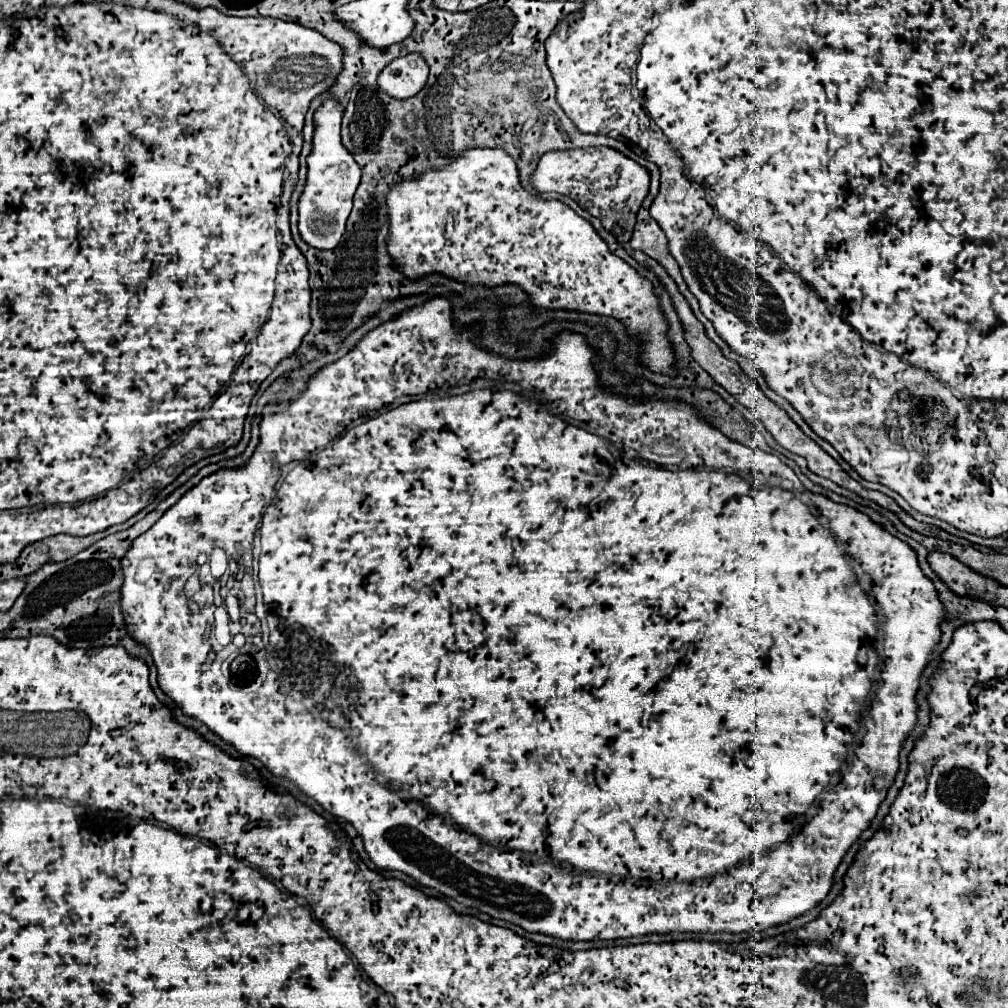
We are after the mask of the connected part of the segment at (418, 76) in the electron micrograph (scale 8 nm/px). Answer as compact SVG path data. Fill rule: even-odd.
M410 53L394 59L378 77L378 85L384 93L396 99L414 97L428 81L428 63L422 55Z

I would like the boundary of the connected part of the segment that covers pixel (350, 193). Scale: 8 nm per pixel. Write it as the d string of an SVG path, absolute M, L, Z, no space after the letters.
M326 99L314 113L314 141L308 155L306 185L298 201L298 229L304 243L314 249L332 251L346 229L346 219L352 211L352 199L360 185L362 169L340 141L340 121L344 105L338 99Z

